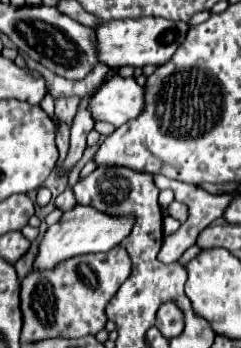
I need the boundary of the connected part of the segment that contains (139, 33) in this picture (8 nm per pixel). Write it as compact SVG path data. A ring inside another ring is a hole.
M121 18L121 20L107 20L95 26L95 40L97 40L97 60L109 68L133 66L141 68L147 64L161 66L165 64L177 50L177 46L187 36L189 26L185 22L171 22L161 18Z

